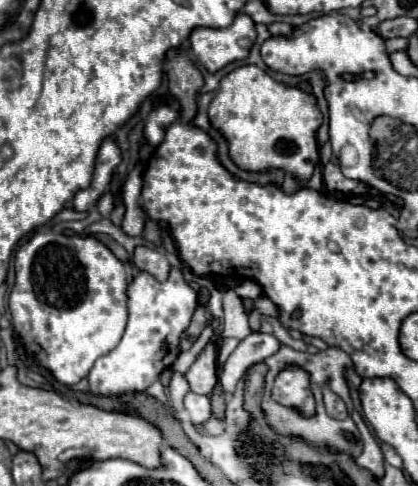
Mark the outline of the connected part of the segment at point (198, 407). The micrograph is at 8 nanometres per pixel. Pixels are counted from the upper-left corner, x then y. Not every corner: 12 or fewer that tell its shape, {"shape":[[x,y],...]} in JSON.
{"shape":[[190,391],[184,407],[194,425],[206,425],[212,417],[208,395]]}

